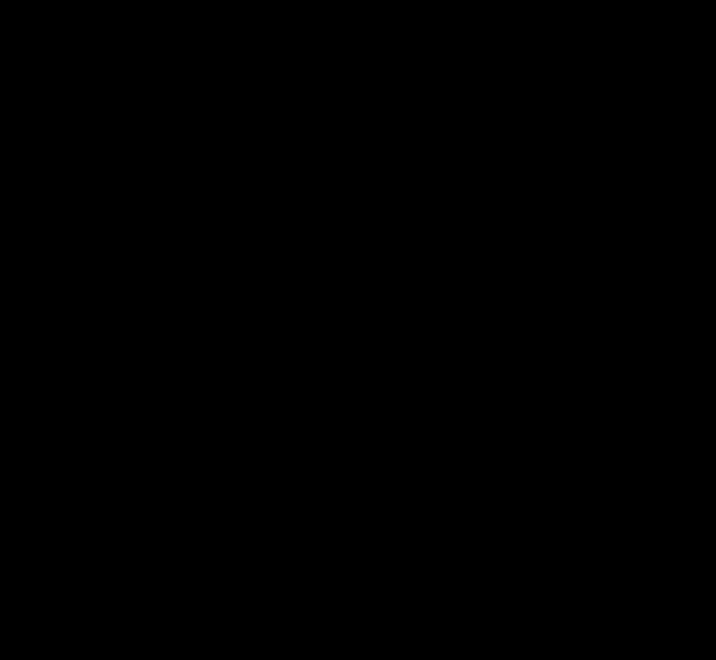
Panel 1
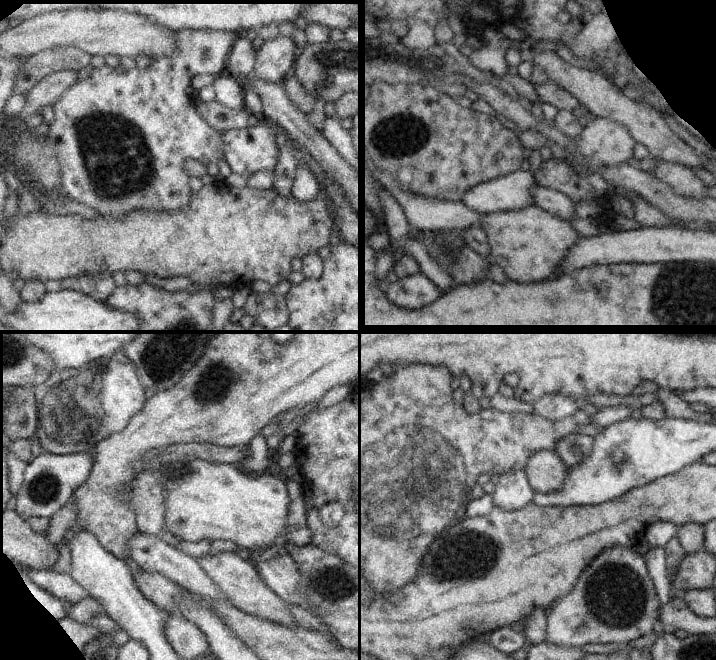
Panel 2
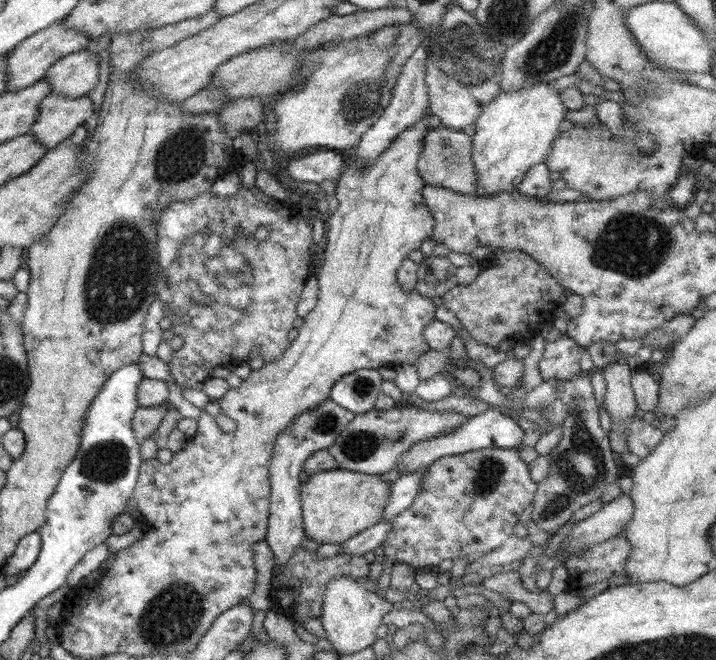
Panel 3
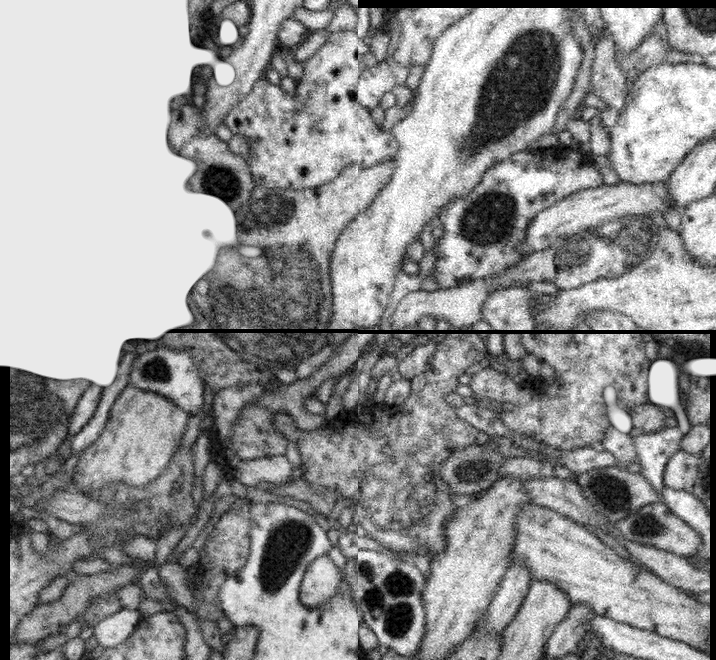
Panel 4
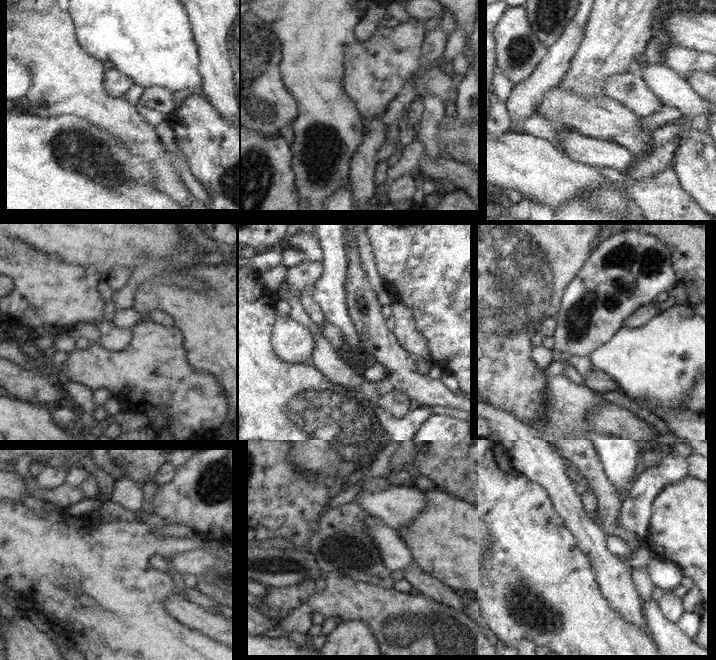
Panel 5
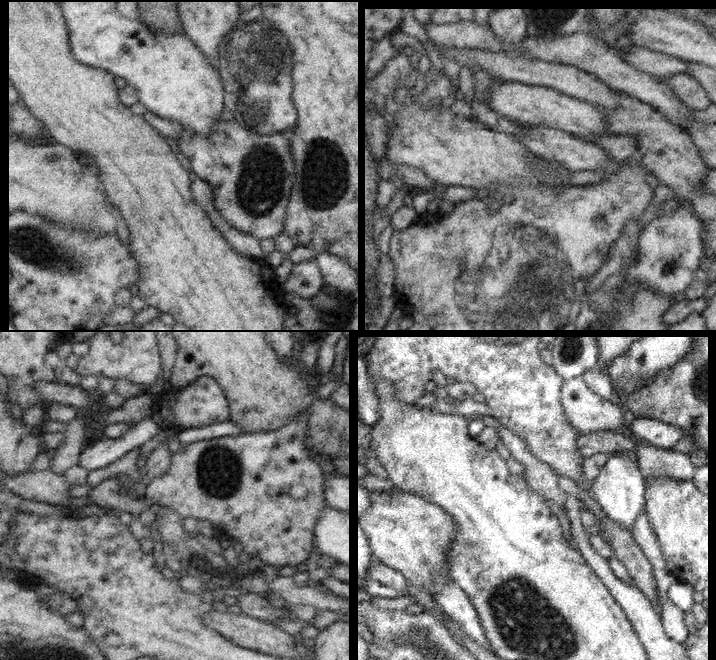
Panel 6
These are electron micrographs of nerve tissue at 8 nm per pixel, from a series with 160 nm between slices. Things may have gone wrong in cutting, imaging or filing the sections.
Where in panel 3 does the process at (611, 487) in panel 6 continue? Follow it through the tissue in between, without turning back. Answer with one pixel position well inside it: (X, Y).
(95, 490)

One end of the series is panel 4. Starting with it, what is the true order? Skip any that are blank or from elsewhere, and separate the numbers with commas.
4, 5, 6, 2, 3

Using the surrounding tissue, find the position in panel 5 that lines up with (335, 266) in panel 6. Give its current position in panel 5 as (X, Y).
(318, 270)

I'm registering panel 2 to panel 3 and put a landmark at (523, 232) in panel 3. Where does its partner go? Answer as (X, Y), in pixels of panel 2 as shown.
(178, 260)

